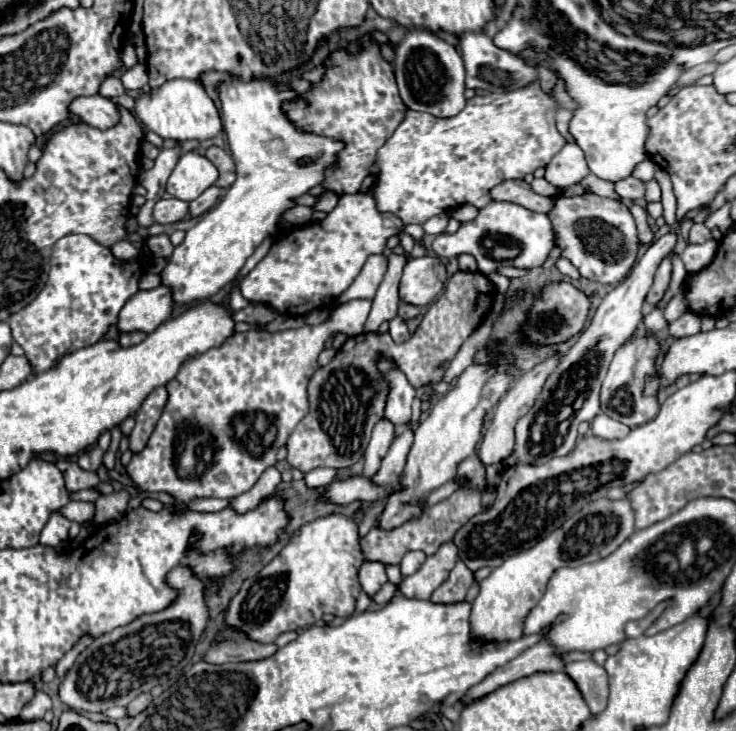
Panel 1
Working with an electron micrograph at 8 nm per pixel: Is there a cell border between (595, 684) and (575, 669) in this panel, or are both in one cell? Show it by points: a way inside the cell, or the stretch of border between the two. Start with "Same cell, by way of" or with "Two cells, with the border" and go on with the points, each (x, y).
Same cell, by way of (583, 677)

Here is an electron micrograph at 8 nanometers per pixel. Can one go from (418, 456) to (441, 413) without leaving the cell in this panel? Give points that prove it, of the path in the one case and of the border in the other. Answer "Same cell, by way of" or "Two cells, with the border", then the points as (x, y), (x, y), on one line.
Same cell, by way of (427, 434)

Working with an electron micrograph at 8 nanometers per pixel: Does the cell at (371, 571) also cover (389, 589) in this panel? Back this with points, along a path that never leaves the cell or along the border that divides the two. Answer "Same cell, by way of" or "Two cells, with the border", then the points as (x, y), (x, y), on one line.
Two cells, with the border (372, 599), (375, 596), (375, 594), (380, 590), (382, 585), (385, 584), (387, 581)

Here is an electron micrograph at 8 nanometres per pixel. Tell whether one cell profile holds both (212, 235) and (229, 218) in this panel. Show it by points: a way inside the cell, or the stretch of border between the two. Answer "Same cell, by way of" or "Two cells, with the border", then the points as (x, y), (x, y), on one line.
Same cell, by way of (221, 238)

